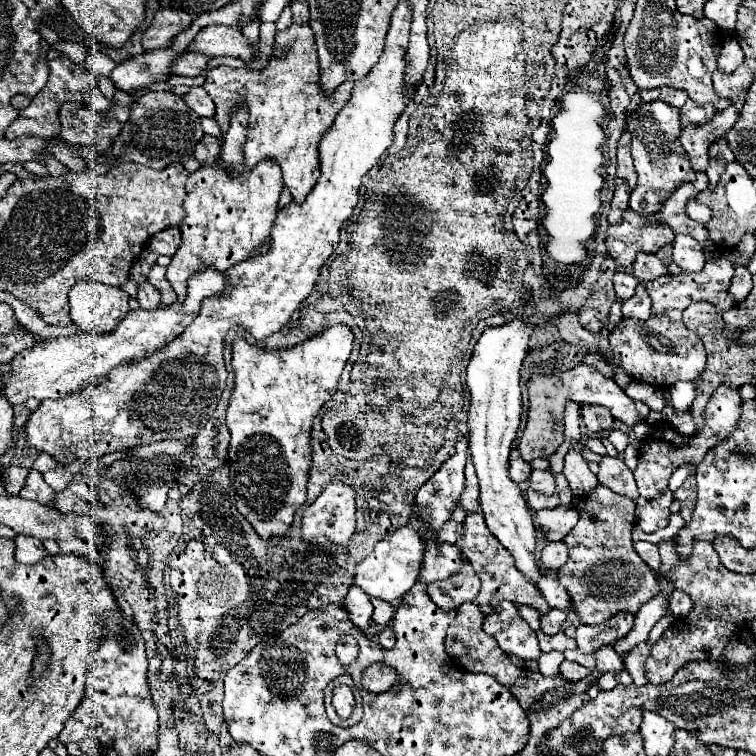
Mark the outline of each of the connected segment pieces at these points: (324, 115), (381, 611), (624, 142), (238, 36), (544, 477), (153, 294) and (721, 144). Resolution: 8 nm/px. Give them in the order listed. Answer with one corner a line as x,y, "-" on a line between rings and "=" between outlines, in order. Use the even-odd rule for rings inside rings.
292,22
286,30
278,30
274,36
274,46
284,52
282,58
272,54
268,66
262,70
218,66
206,74
204,90
216,104
216,122
220,124
222,132
228,128
230,102
244,102
248,106
250,124
244,144
244,164
252,168
266,156
276,158
292,198
302,202
320,178
320,140
336,120
336,114
348,102
354,82
342,82
342,86
338,86
332,94
322,90
316,42
308,24
=
370,598
370,600
372,600
372,604
374,604
374,614
372,614
374,622
376,622
376,624
382,624
382,626
390,624
390,620
392,620
392,616
394,616
392,604
390,604
390,602
384,602
384,600
378,600
378,598
=
624,132
618,140
618,176
628,182
628,186
634,190
636,188
636,170
632,164
630,156
630,136
=
206,26
196,34
196,38
188,44
188,50
206,54
206,56
236,56
248,60
252,56
252,48
244,34
234,26
=
532,470
528,476
528,486
540,494
548,494
548,496
556,494
554,476
550,474
550,470
=
148,280
138,282
138,300
140,300
140,308
156,308
160,302
160,292
=
726,134
720,136
716,142
712,142
712,146
708,148
708,156
710,156
710,166
706,170
708,178
710,178
710,184
716,186
718,178
722,176
726,164
734,162
734,154
732,150
728,148
728,142
726,142

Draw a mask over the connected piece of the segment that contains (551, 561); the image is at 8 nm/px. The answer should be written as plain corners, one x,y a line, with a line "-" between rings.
548,542
544,546
544,550
540,552
540,566
544,570
558,570
560,566
564,566
568,560
568,552
566,552
566,544
564,542

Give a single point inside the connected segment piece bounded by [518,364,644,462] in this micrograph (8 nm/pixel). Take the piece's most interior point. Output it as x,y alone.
544,432

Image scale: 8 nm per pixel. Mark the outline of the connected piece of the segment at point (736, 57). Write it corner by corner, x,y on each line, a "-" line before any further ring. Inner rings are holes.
728,38
722,44
722,52
718,58
718,68
724,70
726,74
730,74
732,70
736,70
736,66
740,66
740,62
744,62
744,52
740,50
740,44
734,42
734,38

